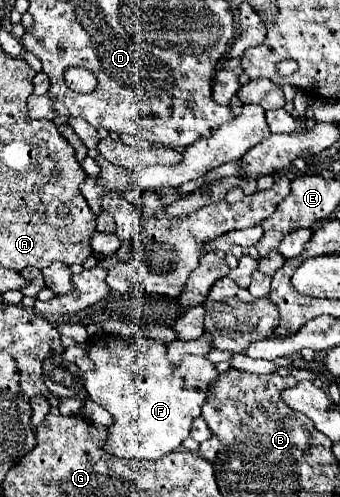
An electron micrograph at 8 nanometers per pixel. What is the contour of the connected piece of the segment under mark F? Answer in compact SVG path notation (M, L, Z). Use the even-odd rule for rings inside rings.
M99 335L89 339L89 357L95 363L95 371L85 375L85 389L89 397L113 415L113 423L107 427L105 451L117 457L157 461L167 453L173 453L187 437L195 417L201 415L207 387L217 379L217 369L211 361L199 355L187 355L183 363L173 369L165 357L165 345L157 341L145 341L135 337Z

